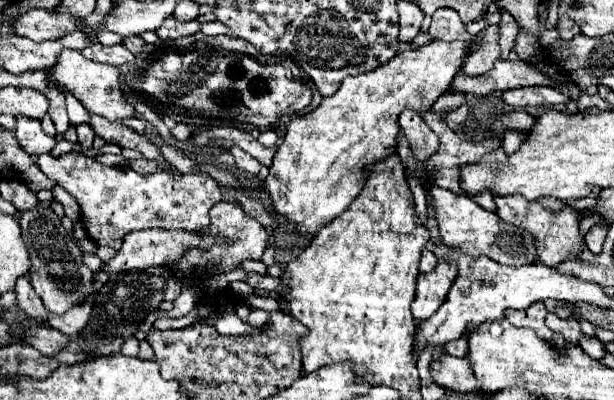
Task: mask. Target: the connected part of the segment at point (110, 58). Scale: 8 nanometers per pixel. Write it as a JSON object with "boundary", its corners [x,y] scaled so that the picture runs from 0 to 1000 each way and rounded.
{"boundary":[[[151,105],[142,120],[135,120],[132,135],[138,145],[145,145],[145,150],[155,150],[155,155],[164,155],[164,160],[178,160],[178,165],[197,165],[204,155],[220,155],[220,140],[200,110],[168,115],[161,105]]]}

